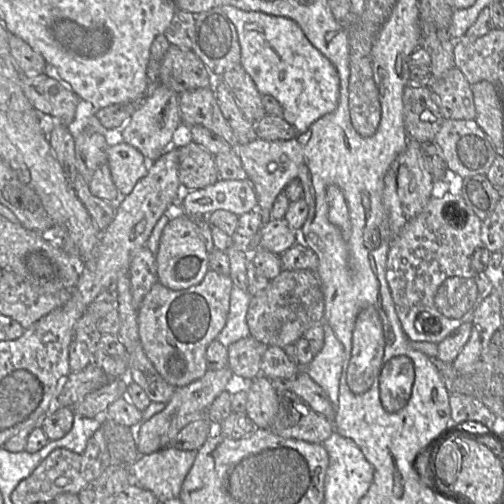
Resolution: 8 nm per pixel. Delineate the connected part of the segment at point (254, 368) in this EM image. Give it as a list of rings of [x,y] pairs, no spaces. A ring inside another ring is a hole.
[[[252,336],[241,339],[228,347],[228,367],[234,375],[254,379],[261,375],[261,362],[268,346]]]

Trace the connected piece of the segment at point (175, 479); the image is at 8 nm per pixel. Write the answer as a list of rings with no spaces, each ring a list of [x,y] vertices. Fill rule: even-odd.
[[[166,447],[143,455],[130,466],[134,483],[168,503],[178,503],[182,483],[190,471],[197,451]]]

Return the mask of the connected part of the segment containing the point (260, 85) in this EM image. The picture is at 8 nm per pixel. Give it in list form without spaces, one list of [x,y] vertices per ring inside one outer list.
[[[231,5],[221,7],[234,24],[241,52],[241,66],[261,95],[273,96],[281,105],[282,117],[298,134],[338,105],[340,79],[335,66],[304,35],[290,18],[259,11],[245,11]]]

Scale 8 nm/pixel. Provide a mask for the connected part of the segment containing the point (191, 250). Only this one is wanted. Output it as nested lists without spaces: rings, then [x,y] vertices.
[[[178,210],[164,227],[155,255],[158,283],[170,290],[185,290],[198,285],[210,270],[208,252],[193,217]]]

